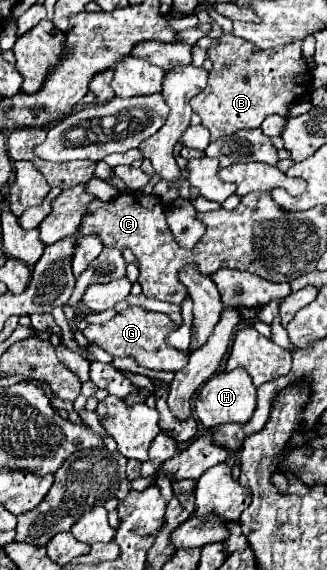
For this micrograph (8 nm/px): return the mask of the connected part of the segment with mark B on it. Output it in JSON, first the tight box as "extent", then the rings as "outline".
{"extent":[191,34,311,142],"outline":[[[223,34],[219,36],[219,44],[207,50],[207,56],[213,62],[209,82],[201,94],[191,98],[191,108],[211,132],[211,142],[237,130],[257,128],[269,114],[285,116],[291,104],[311,94],[311,90],[307,90],[311,86],[311,74],[301,54],[301,42],[257,52],[251,42]]]}

